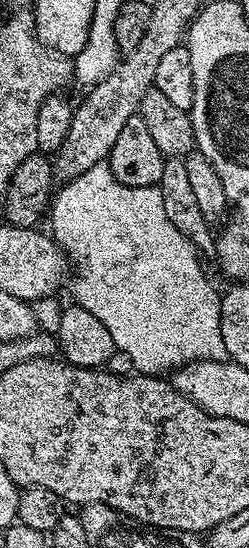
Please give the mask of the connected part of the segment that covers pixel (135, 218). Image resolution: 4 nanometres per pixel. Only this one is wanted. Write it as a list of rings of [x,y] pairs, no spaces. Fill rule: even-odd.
[[[104,163],[90,167],[82,175],[73,177],[61,185],[64,186],[61,189],[59,186],[50,206],[50,221],[52,217],[50,235],[60,244],[60,248],[64,250],[69,262],[74,266],[74,276],[71,278],[71,281],[73,280],[71,300],[86,311],[90,311],[90,315],[94,315],[105,325],[106,331],[110,331],[110,339],[114,339],[116,353],[119,356],[124,356],[136,368],[133,370],[140,375],[160,375],[165,372],[163,369],[175,371],[180,366],[188,365],[192,361],[225,360],[226,354],[222,343],[222,327],[220,326],[221,294],[218,289],[216,293],[215,287],[208,282],[208,277],[204,274],[203,267],[200,266],[202,258],[195,247],[189,243],[186,235],[182,235],[182,231],[178,231],[178,227],[174,227],[174,223],[170,223],[159,188],[154,185],[150,187],[126,187],[114,179],[114,175]]]

